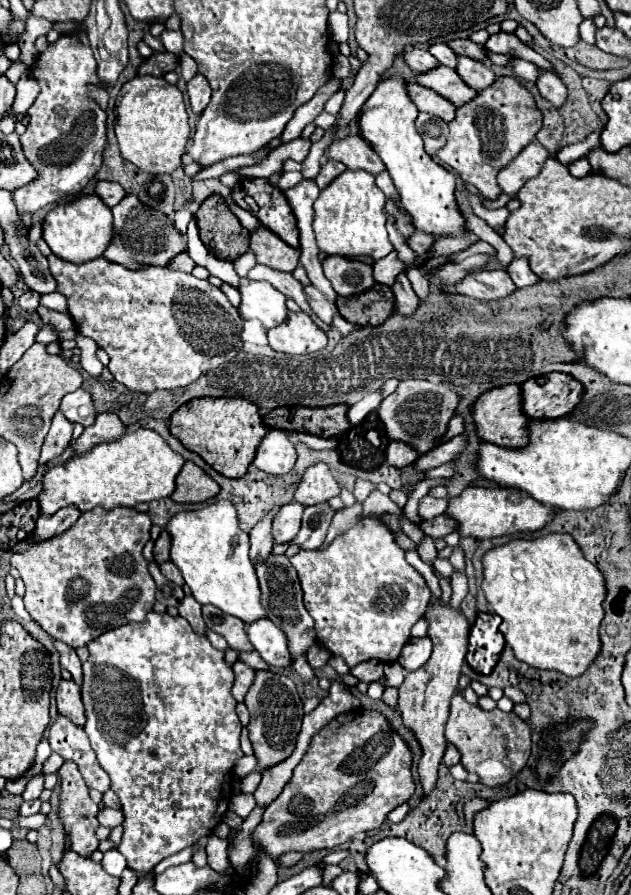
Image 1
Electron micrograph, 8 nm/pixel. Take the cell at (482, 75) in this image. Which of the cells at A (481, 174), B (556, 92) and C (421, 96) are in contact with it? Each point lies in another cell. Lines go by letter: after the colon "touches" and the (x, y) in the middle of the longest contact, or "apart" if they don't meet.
A: touches (489, 86)
B: apart
C: apart

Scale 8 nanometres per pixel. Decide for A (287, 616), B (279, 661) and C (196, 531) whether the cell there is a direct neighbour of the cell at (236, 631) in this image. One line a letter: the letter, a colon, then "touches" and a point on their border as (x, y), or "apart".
A: apart
B: touches (249, 638)
C: touches (226, 613)

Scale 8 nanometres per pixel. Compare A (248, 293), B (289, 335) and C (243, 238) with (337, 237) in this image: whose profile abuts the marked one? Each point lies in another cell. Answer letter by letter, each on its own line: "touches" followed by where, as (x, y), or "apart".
A: apart
B: apart
C: apart

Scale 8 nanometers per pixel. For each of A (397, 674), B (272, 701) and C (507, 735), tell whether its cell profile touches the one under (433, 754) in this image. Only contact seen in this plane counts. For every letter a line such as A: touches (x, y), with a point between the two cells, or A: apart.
A: touches (403, 680)
B: apart
C: touches (448, 716)

